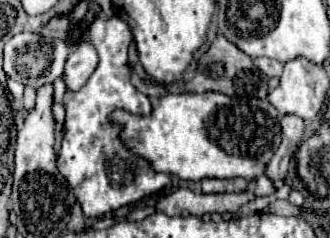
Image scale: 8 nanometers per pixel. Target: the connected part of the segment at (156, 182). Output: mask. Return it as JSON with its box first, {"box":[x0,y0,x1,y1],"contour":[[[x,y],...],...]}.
{"box":[57,17,169,219],"contour":[[[97,17],[89,27],[89,37],[99,51],[99,65],[79,91],[67,91],[63,97],[67,117],[57,167],[73,187],[85,217],[97,219],[109,211],[161,191],[169,183],[169,177],[151,169],[151,163],[143,161],[143,157],[135,157],[135,153],[119,141],[119,129],[107,121],[115,109],[127,109],[127,113],[139,115],[151,113],[151,101],[129,83],[127,47],[133,41],[129,25],[121,17]]]}

